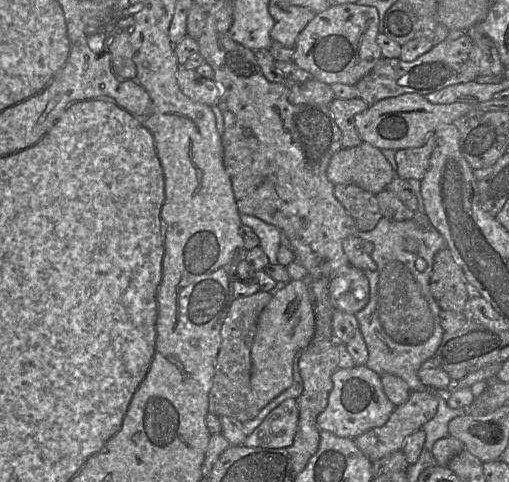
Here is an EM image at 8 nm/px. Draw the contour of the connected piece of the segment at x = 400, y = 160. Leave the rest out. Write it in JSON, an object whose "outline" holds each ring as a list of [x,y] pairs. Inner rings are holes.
{"outline":[[[431,134],[423,146],[396,151],[397,177],[406,180],[422,180],[429,169],[430,158],[435,146],[436,139]]]}

